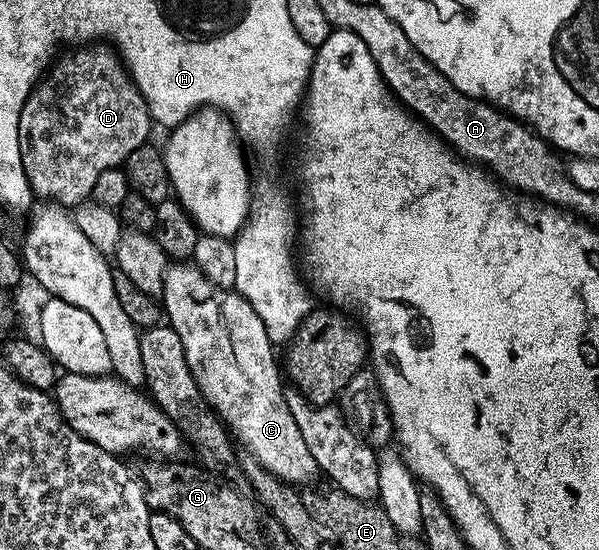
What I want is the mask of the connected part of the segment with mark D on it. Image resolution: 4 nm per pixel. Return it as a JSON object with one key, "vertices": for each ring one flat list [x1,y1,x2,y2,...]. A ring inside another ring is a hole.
{"vertices":[[85,43,74,49,77,49,74,53,63,54,64,52,62,52,56,58,56,61,58,60,57,66,55,66,55,61,52,68,33,86,33,90,29,93,29,98,23,103,23,111,19,115,19,151,21,152,23,171,29,180,29,188,33,190,34,194,42,202,66,207,76,207,92,198,93,188,95,187,95,182,99,179,99,175,108,169,124,166,127,155,131,155,131,151,135,151,135,147,146,144,150,140,149,128,154,128,155,125,153,118,149,115,149,104,143,99,143,95,130,79,129,72,122,65,116,49,105,43]]}

